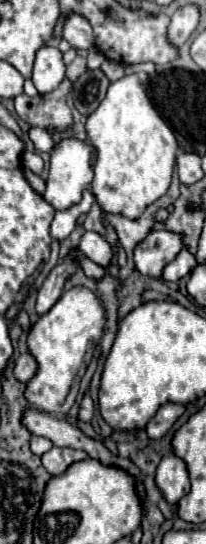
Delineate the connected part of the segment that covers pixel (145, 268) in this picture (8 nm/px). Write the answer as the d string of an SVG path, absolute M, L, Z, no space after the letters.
M151 231L143 241L135 245L133 259L141 275L161 277L167 263L171 263L183 247L183 239L171 231Z

